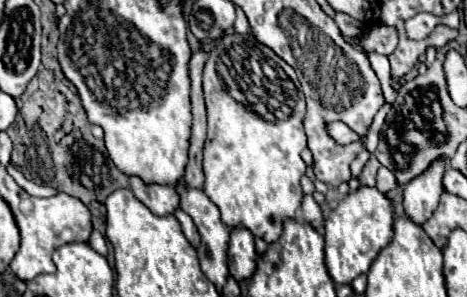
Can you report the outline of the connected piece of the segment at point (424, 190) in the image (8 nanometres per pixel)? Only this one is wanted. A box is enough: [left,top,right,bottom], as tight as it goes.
[404,160,446,226]

